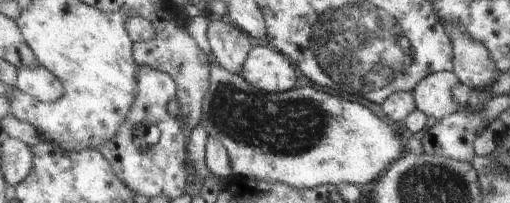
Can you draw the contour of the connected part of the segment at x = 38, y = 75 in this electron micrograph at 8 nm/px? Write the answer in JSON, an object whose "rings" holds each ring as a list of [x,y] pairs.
{"rings":[[[47,67],[18,70],[16,88],[44,103],[57,102],[66,93],[62,80]]]}

